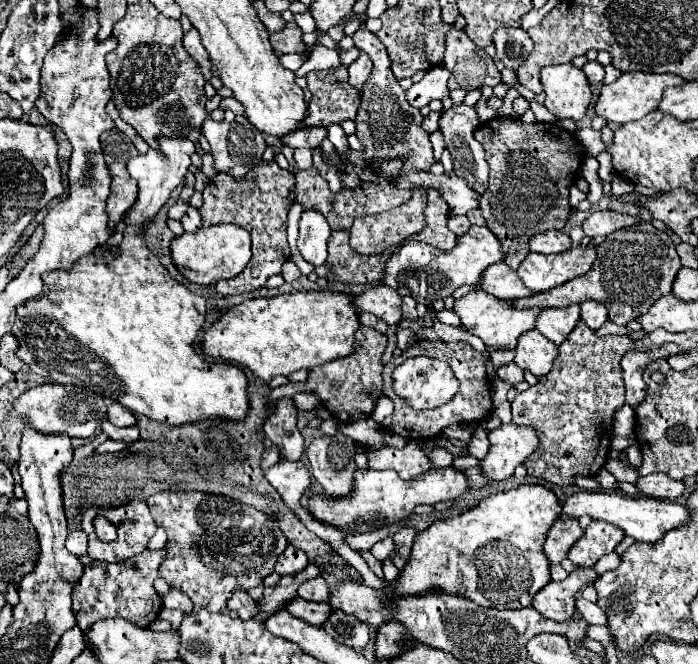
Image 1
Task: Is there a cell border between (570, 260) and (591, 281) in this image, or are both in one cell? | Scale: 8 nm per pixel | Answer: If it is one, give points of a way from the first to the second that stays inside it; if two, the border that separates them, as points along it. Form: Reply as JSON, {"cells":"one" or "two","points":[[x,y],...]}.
{"cells":"two","points":[[537,293],[557,288],[560,284],[568,283],[570,280],[579,278],[586,272],[589,272],[597,256],[597,247]]}

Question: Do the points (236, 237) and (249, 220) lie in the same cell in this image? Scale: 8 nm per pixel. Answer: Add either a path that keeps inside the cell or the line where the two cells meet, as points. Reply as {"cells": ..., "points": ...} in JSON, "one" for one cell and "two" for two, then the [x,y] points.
{"cells":"two","points":[[203,227],[215,226],[219,223],[232,223],[241,226],[250,233],[252,259],[244,268],[244,271],[238,277],[235,277]]}

